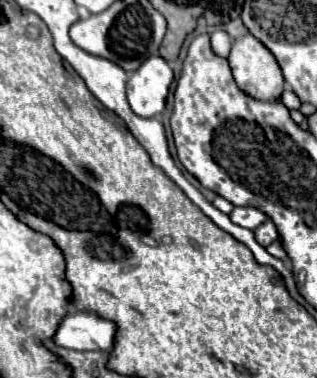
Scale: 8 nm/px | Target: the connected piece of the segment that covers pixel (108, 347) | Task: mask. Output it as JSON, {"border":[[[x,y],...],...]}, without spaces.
{"border":[[[72,311],[64,317],[54,343],[78,351],[112,351],[116,331],[112,321],[92,311]]]}

